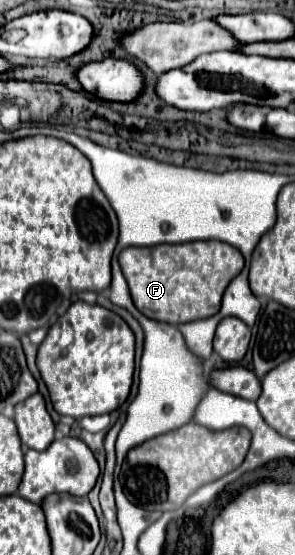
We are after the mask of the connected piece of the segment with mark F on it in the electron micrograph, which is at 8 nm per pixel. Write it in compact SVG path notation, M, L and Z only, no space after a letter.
M195 241L179 245L157 245L157 247L127 247L119 253L121 271L129 283L129 291L135 307L149 319L165 323L189 323L195 319L211 317L221 307L221 295L229 281L243 269L243 255L229 243L223 241Z

